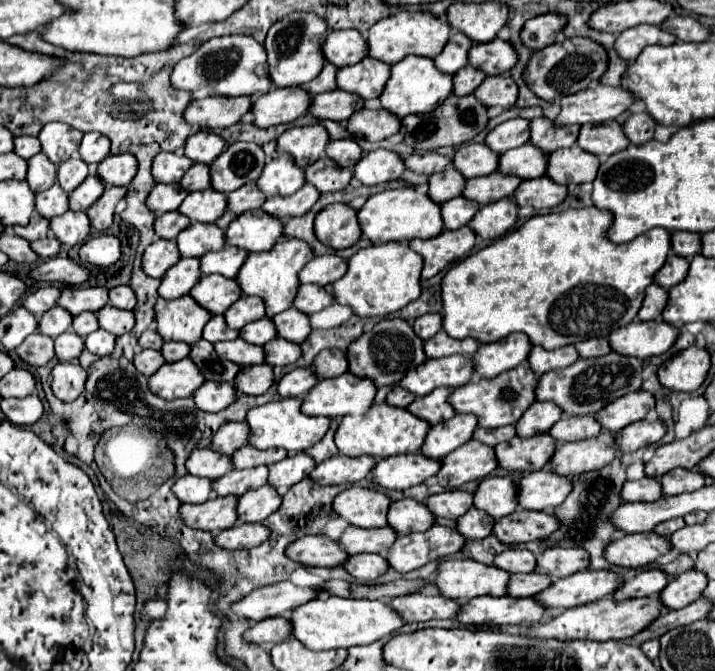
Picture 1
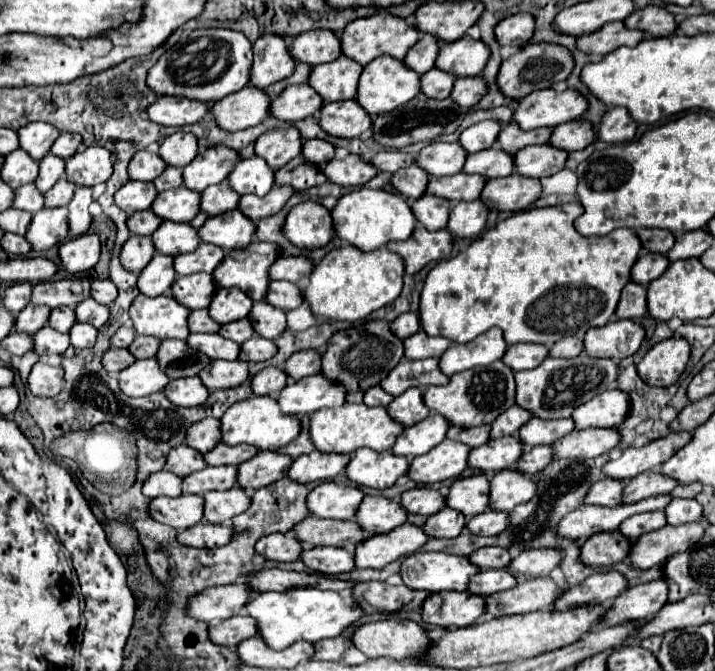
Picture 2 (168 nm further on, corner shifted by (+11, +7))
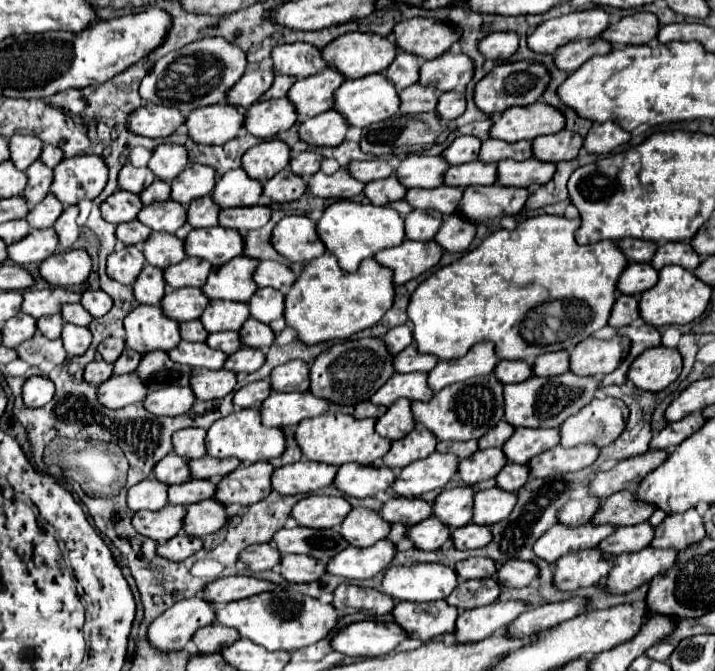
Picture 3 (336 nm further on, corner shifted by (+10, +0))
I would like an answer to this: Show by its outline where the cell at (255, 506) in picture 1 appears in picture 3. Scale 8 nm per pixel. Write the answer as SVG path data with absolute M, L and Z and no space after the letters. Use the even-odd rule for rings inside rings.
M210 498L210 500L202 500L198 504L190 504L186 508L186 518L184 518L184 532L188 536L198 536L204 538L212 532L218 532L228 520L228 512L226 508L222 508L222 504L218 504L218 500Z

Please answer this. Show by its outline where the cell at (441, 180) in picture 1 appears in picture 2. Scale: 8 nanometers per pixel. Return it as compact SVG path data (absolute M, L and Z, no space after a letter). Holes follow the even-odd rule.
M411 165L411 167L405 167L405 169L399 169L397 173L393 173L391 177L391 185L405 197L409 199L419 199L423 193L425 193L425 185L429 181L429 175L417 167L417 165Z

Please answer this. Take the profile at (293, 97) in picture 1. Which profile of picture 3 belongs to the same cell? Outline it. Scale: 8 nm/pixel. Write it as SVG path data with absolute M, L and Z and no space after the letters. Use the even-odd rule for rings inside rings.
M228 102L196 108L188 118L188 136L198 144L226 144L244 132L246 110Z

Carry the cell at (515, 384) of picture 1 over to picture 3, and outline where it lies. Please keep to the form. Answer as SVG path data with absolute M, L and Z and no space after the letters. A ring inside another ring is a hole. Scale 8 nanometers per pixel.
M494 374L476 376L442 388L430 402L412 402L412 414L440 440L478 440L502 420L502 392L504 386Z

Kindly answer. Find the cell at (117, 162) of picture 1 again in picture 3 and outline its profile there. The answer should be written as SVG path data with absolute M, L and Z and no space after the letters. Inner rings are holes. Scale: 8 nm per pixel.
M82 154L62 160L54 168L52 194L64 204L76 204L84 198L96 198L108 182L108 166L96 154Z

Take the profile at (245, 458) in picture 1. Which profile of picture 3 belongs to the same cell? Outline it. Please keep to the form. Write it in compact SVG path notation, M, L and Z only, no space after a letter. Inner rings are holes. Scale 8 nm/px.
M202 456L198 460L190 460L190 470L192 470L192 478L202 478L202 480L218 480L218 476L226 476L228 472L234 472L242 462L234 460L234 458L212 458L212 456Z

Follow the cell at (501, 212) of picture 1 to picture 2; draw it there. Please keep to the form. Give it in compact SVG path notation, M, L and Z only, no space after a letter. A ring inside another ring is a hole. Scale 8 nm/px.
M477 199L471 203L455 203L449 213L447 231L455 237L477 237L487 223L487 207Z

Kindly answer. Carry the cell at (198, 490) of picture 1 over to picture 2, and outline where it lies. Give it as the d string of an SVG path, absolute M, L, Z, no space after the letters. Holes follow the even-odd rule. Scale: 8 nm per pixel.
M167 469L163 471L157 471L157 473L151 473L145 483L143 483L143 489L145 497L149 499L155 499L159 495L165 495L165 497L177 497L181 495L181 479L173 473L169 473Z

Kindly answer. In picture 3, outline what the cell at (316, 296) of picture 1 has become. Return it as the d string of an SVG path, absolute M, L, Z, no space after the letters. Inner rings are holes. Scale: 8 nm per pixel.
M260 288L248 302L250 316L256 320L262 320L264 324L270 324L272 320L278 320L284 316L284 294L274 292L274 288Z

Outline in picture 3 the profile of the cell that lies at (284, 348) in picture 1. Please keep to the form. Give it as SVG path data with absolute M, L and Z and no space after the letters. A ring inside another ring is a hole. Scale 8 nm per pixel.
M240 348L238 352L230 354L224 368L226 370L232 370L232 372L256 372L262 364L266 362L266 356L262 350L256 350L256 348Z

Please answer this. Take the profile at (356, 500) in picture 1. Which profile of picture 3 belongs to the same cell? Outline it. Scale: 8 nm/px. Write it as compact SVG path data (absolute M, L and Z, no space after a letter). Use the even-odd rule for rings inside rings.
M310 494L294 506L292 518L296 518L300 526L332 528L332 526L340 526L350 510L352 510L350 502L342 496Z

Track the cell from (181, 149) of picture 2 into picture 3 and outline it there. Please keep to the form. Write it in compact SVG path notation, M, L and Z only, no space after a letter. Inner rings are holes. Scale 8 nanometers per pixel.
M160 144L148 162L148 168L156 178L170 182L178 176L188 164L188 152L182 144Z

